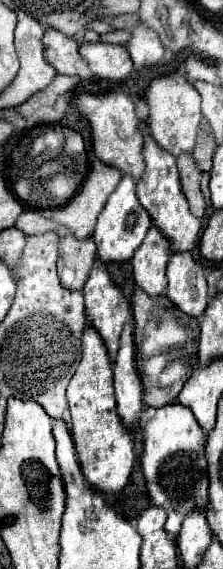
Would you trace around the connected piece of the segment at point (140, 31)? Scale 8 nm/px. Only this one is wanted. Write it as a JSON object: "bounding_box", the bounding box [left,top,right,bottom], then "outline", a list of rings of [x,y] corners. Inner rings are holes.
{"bounding_box":[127,23,163,69],"outline":[[[137,23],[135,29],[131,31],[131,39],[127,41],[127,51],[133,59],[135,69],[141,69],[145,65],[147,67],[157,65],[163,59],[163,43],[159,35],[143,23]]]}

